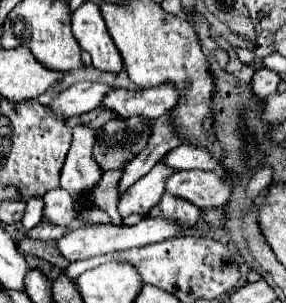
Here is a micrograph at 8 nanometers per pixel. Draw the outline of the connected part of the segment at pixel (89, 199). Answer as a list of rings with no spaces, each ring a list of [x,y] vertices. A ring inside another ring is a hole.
[[[123,169],[103,171],[103,177],[99,179],[99,183],[87,193],[81,193],[77,197],[77,205],[95,205],[111,217],[111,223],[120,226],[121,215],[117,211],[117,203],[119,203],[121,175],[123,175]]]

